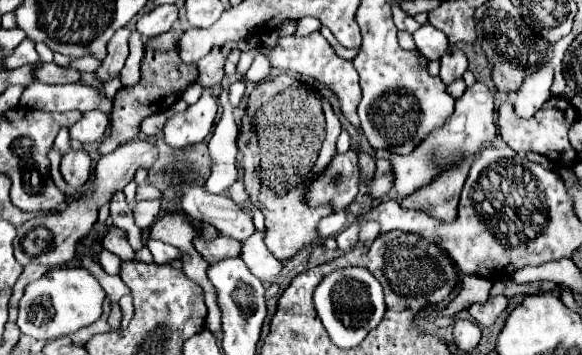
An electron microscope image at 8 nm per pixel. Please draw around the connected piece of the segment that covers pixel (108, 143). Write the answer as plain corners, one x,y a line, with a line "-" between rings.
168,31
152,38
145,45
143,63
141,63
141,81
133,87
123,87
117,91
113,99
113,113
111,113
111,135
99,143
99,153
107,155
115,151
119,145
135,139
139,135
141,119
167,111
173,103
177,103
179,95
197,81
199,71
195,65
187,65
179,59
177,40
179,33

